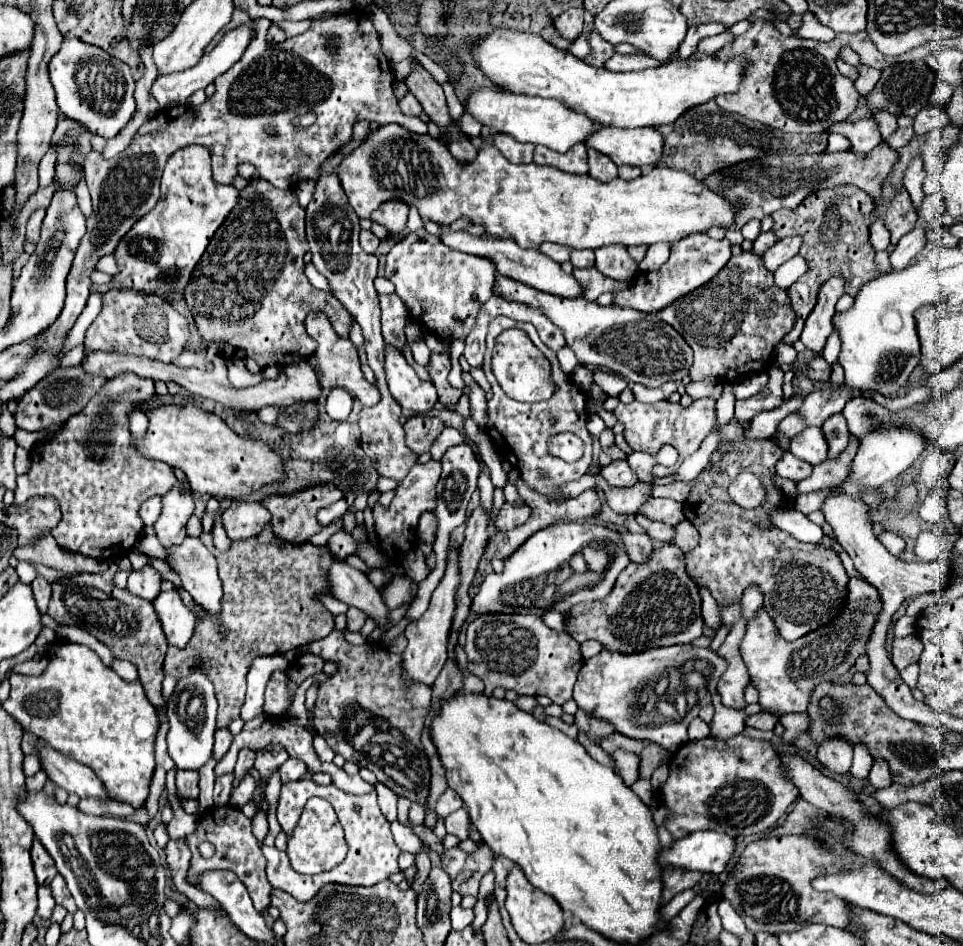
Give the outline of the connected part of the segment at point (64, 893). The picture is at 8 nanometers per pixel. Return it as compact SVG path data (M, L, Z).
M57 874L55 880L51 882L51 888L53 888L53 898L55 898L55 902L61 904L61 906L65 906L67 912L75 914L75 910L77 910L75 900L73 900L73 896L69 894L69 890L67 890L67 886L65 886L65 880L63 880L59 874Z

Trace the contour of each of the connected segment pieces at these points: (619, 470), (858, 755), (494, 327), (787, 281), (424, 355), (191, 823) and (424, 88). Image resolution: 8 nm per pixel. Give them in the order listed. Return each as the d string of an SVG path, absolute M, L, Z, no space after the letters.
M615 460L607 466L601 468L601 476L611 484L611 486L633 486L637 482L637 474L631 470L627 460Z
M857 742L857 744L855 744L855 758L853 758L853 766L851 766L851 770L849 770L849 772L851 772L853 776L857 776L857 778L867 778L871 764L873 764L873 758L871 758L871 754L869 754L867 744Z
M495 318L495 320L489 324L487 350L493 350L493 348L495 348L495 338L497 338L505 328L515 328L515 320L509 320L509 318Z
M797 254L775 270L775 282L781 288L789 288L797 278L801 278L805 274L805 270L809 270L809 262L805 262L805 258L801 254Z
M417 342L417 344L411 344L411 350L413 350L413 358L415 362L419 364L429 364L429 356L431 356L431 350L425 346L425 342Z
M176 768L171 769L166 775L166 789L168 791L168 802L173 810L173 819L167 825L169 838L177 840L184 838L193 833L197 827L200 816L188 815L181 806L179 799L176 797Z
M411 58L411 72L405 78L405 86L421 102L425 114L435 124L441 126L441 130L445 130L445 126L451 124L443 88L433 80L433 76L421 66L421 62L417 58Z

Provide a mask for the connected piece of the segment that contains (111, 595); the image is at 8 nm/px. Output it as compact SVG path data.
M113 562L111 570L105 574L73 574L69 578L59 578L51 584L53 594L49 602L49 616L59 624L73 624L87 630L99 642L103 642L115 658L129 660L137 666L139 680L147 692L149 702L166 711L167 703L161 698L161 666L167 650L167 638L161 634L161 624L149 600L133 596L129 590L117 588L111 582L117 570L123 570L119 562Z

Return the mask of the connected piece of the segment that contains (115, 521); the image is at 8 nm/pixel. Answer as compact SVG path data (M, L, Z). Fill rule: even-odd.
M123 372L115 378L111 378L97 396L91 398L91 402L85 406L81 414L73 414L67 418L65 428L57 432L51 440L45 440L41 448L31 450L31 470L27 474L17 476L17 488L15 488L15 506L23 506L29 498L35 496L53 496L59 502L59 508L63 512L61 522L53 528L53 538L63 550L77 552L91 558L105 558L113 560L117 556L127 554L143 528L143 522L137 514L139 506L155 494L165 494L165 486L175 486L175 474L173 468L169 468L163 462L145 462L145 458L137 458L133 450L129 450L129 422L127 412L137 408L139 402L153 396L153 380L141 378L133 372Z

